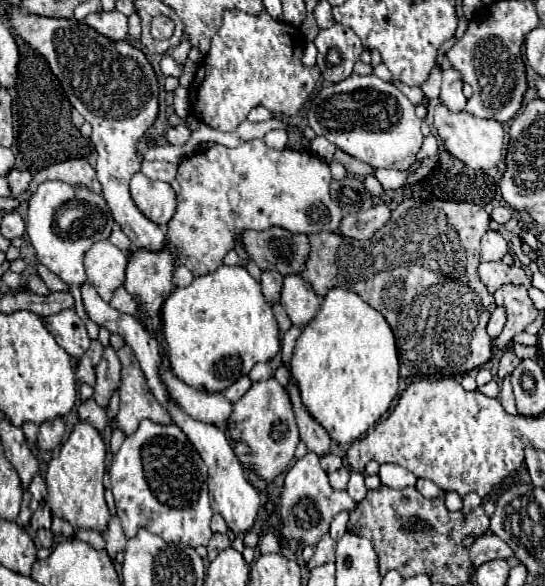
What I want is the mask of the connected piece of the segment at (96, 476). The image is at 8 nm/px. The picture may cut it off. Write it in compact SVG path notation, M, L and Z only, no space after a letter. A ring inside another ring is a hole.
M87 421L77 423L67 443L63 443L59 455L51 459L45 473L47 505L51 507L51 513L55 517L71 523L75 529L91 529L99 533L107 529L111 513L103 497L105 457L107 457L107 447L103 443L101 433Z

